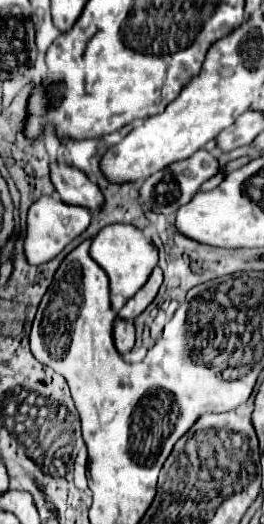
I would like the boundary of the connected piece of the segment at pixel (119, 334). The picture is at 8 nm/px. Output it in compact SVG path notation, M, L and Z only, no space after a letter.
M116 319L114 323L114 345L118 349L118 353L128 353L134 345L134 323L132 321L124 321L124 319Z

